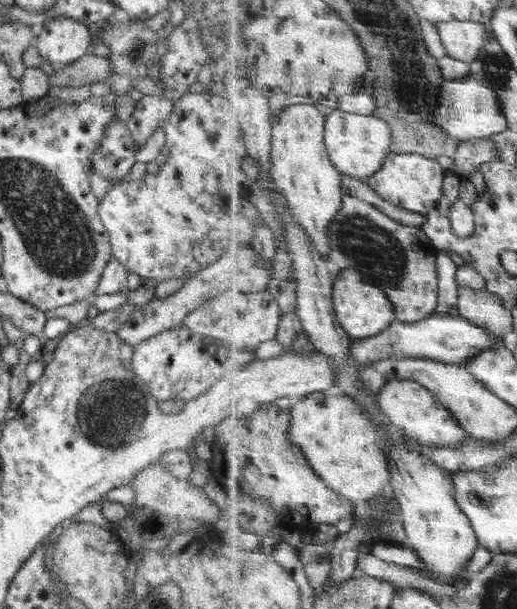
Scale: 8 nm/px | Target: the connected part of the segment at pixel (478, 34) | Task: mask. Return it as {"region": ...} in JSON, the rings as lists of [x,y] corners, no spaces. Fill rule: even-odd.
{"region":[[[450,21],[438,26],[448,55],[472,62],[484,51],[490,39],[496,37],[492,25],[475,21]]]}

